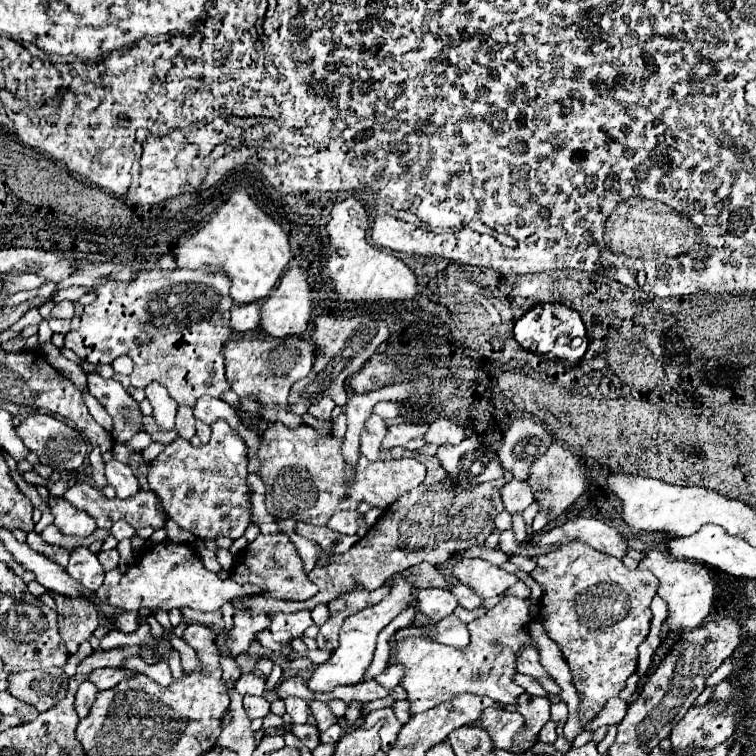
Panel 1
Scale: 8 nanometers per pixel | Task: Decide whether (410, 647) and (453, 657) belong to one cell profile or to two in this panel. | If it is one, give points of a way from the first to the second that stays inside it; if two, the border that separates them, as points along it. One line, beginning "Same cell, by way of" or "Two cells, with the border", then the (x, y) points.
Same cell, by way of (429, 648)

